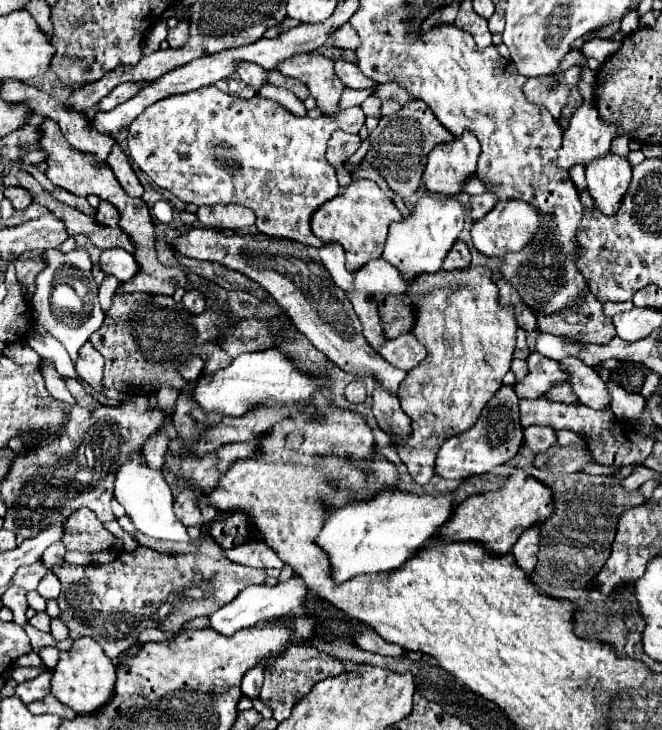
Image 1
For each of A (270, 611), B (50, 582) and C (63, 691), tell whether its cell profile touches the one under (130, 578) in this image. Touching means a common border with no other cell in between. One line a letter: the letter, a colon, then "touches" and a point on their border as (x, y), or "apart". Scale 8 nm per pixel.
A: touches (236, 597)
B: touches (59, 583)
C: touches (97, 643)

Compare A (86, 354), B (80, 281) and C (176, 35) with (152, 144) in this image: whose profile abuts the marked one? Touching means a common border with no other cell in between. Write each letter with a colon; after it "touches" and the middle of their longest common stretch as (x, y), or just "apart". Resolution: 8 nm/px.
A: apart
B: apart
C: apart

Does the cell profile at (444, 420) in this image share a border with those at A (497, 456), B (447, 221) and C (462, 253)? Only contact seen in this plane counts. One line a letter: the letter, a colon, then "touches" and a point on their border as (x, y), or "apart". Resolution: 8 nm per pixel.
A: touches (463, 431)
B: touches (424, 274)
C: touches (455, 270)

